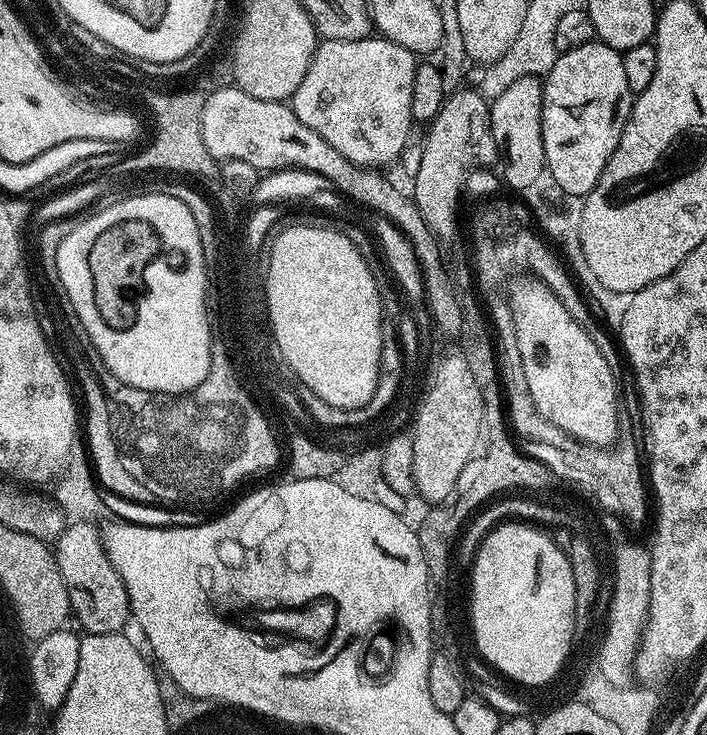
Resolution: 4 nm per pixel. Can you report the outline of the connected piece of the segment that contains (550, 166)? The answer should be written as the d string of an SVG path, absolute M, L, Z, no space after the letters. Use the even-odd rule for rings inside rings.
M599 42L578 46L569 52L559 53L553 68L543 77L542 83L542 146L546 168L566 194L583 198L590 190L594 190L606 162L610 162L610 154L614 154L622 138L622 130L632 113L634 93L626 83L622 55Z

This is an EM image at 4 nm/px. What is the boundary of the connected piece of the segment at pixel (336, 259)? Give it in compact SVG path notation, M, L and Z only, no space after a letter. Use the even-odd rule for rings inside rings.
M288 226L285 232L275 233L272 253L267 253L269 272L273 281L272 320L274 332L280 335L284 361L312 384L324 400L332 400L337 406L360 408L371 401L380 383L383 335L380 332L382 301L374 276L365 268L362 254L349 244L346 237L334 234L330 229L312 229L308 226Z

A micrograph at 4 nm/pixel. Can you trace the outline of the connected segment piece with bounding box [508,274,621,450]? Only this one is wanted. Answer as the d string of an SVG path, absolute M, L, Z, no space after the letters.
M520 274L513 282L508 304L512 307L510 325L516 331L526 383L530 386L530 396L541 417L560 428L573 441L593 444L593 449L604 450L615 444L621 435L620 412L616 409L618 380L610 372L606 359L602 358L601 351L594 346L586 330L574 318L570 318L570 310L562 306L559 298L531 274Z

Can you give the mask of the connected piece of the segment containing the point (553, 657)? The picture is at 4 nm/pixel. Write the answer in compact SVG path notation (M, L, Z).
M505 528L498 531L496 536L488 539L488 545L481 551L480 569L476 572L474 580L474 623L480 631L480 647L485 648L488 656L493 656L502 667L508 672L520 675L520 680L544 680L546 675L549 680L555 681L560 672L560 667L564 664L564 659L570 656L573 651L574 622L576 621L576 603L574 602L574 574L570 570L568 554L562 553L554 546L551 535L544 530L533 530L528 532L528 528Z

